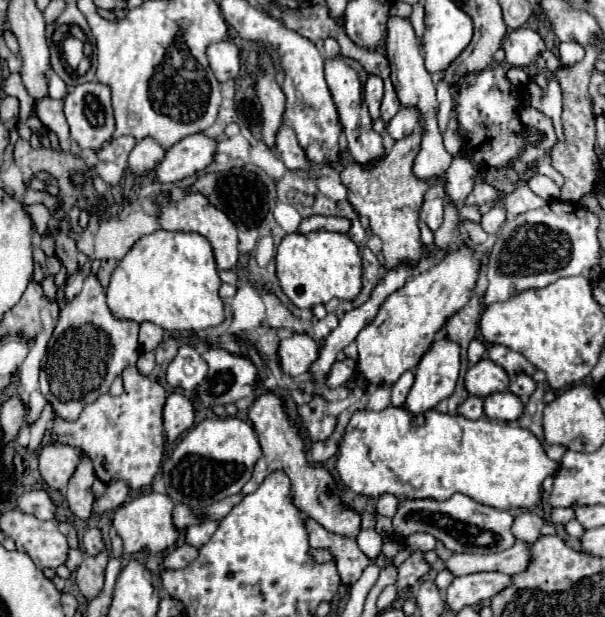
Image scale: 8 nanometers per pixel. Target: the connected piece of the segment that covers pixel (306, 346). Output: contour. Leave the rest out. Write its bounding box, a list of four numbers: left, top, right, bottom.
[280,333,320,375]

